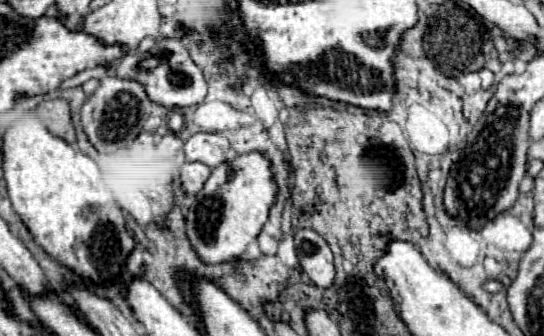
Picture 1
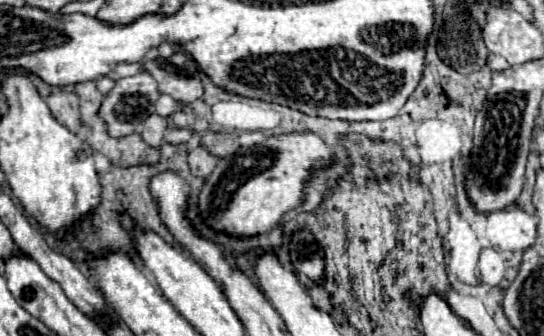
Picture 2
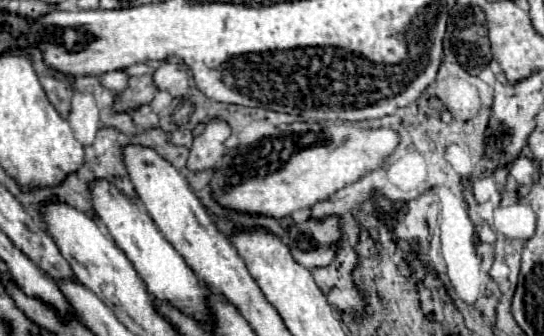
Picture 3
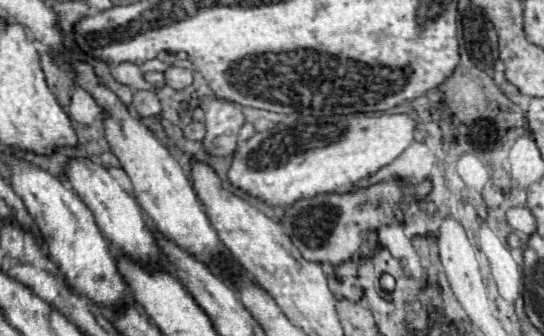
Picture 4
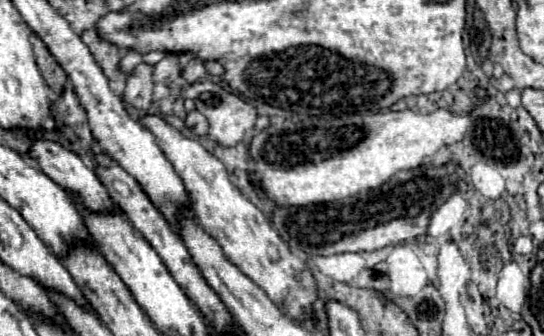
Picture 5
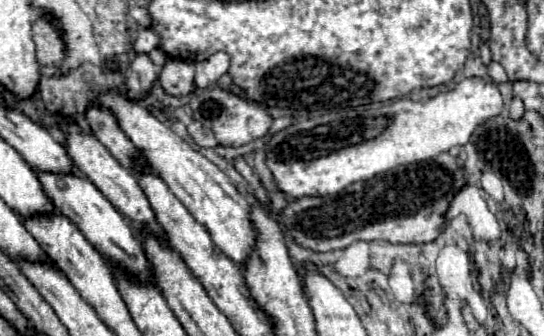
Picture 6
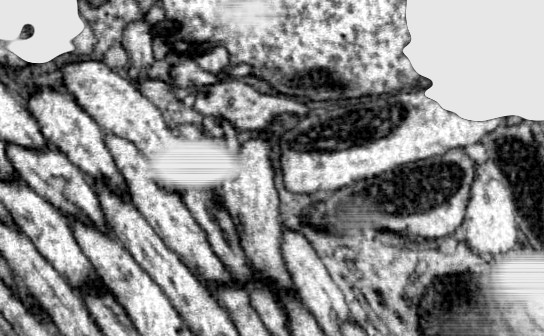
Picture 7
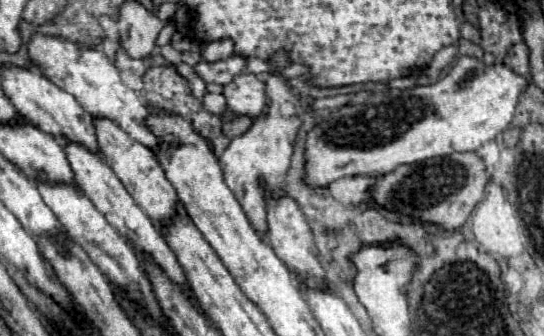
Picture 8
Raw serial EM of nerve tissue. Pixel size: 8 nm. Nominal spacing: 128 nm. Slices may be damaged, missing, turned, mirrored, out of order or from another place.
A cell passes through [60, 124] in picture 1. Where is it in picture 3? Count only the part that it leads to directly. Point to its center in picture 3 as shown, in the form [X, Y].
[60, 94]

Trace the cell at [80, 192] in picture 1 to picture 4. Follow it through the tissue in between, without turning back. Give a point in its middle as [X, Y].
[6, 91]

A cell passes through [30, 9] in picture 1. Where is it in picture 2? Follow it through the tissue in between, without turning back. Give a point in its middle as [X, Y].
[54, 0]

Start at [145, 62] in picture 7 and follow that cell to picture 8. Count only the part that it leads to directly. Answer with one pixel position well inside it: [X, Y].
[139, 28]

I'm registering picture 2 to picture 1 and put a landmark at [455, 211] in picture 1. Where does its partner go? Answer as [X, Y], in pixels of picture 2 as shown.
[459, 215]

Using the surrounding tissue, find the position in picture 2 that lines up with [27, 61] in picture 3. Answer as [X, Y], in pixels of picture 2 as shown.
[31, 63]

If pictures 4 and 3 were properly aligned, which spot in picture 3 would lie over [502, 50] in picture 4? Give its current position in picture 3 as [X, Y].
[498, 50]

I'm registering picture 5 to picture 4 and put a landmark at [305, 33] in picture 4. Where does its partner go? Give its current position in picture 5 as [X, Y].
[313, 25]

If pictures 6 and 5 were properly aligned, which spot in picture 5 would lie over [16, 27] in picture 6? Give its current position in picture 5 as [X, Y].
[12, 26]

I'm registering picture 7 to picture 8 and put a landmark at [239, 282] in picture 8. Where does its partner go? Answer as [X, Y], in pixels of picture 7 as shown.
[240, 282]

